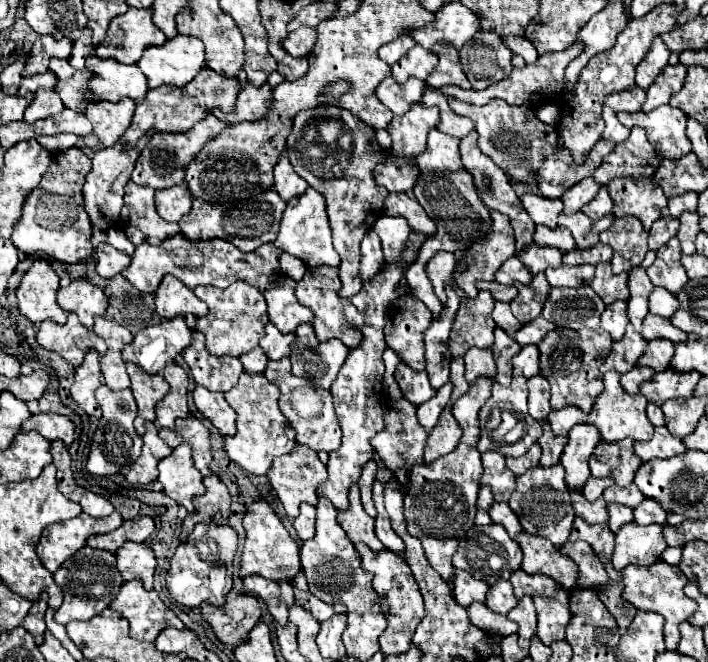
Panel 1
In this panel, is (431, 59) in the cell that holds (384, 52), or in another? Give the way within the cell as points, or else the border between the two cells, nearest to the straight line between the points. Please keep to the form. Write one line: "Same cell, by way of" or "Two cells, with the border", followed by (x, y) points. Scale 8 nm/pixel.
Two cells, with the border (391, 66), (397, 63), (397, 61), (399, 61), (399, 59), (401, 59), (403, 55), (406, 55), (413, 47), (415, 47), (416, 44)

